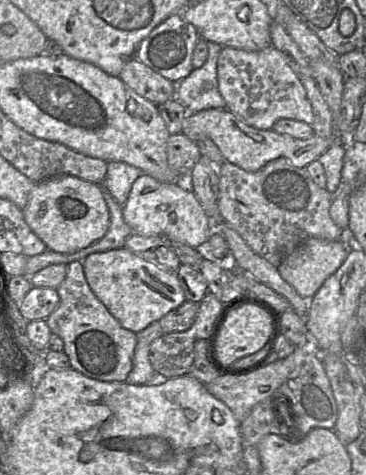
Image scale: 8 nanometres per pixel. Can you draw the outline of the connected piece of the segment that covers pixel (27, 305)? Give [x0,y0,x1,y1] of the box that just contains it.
[19,286,58,321]

